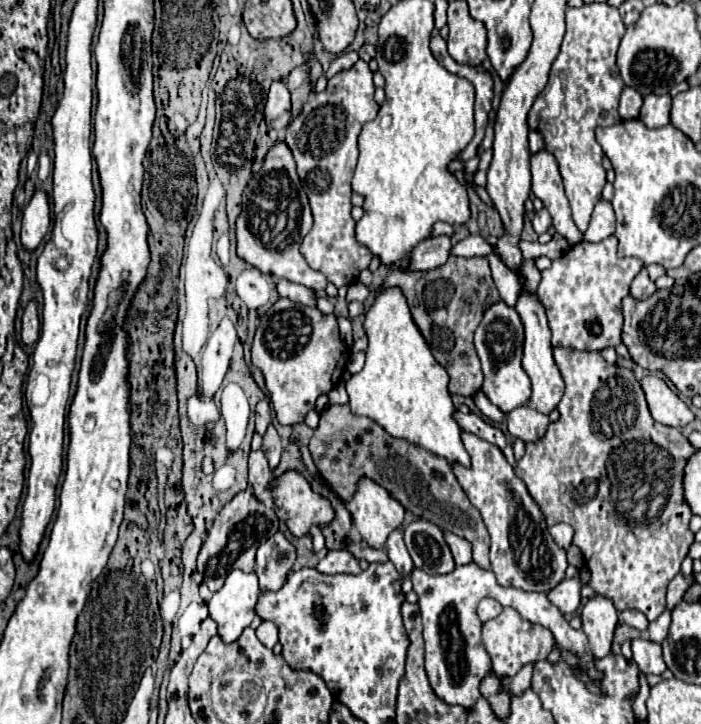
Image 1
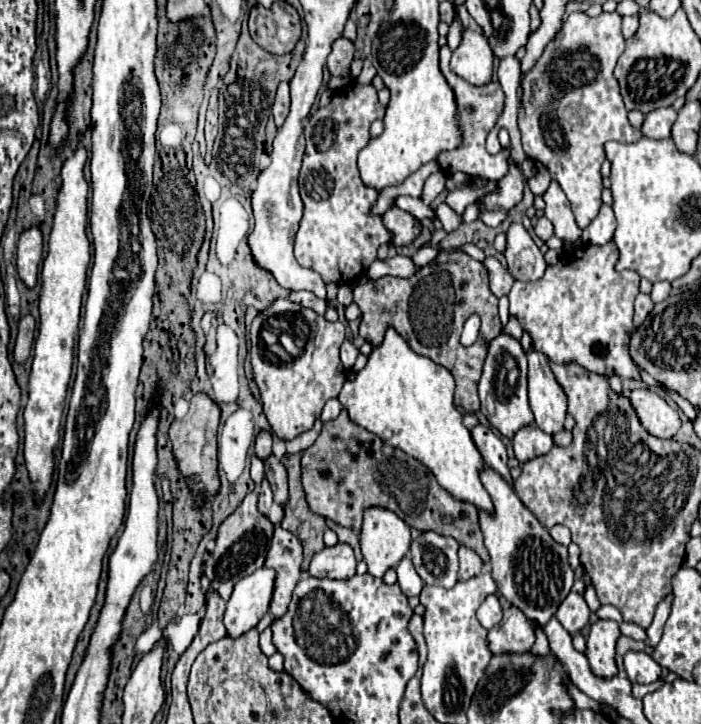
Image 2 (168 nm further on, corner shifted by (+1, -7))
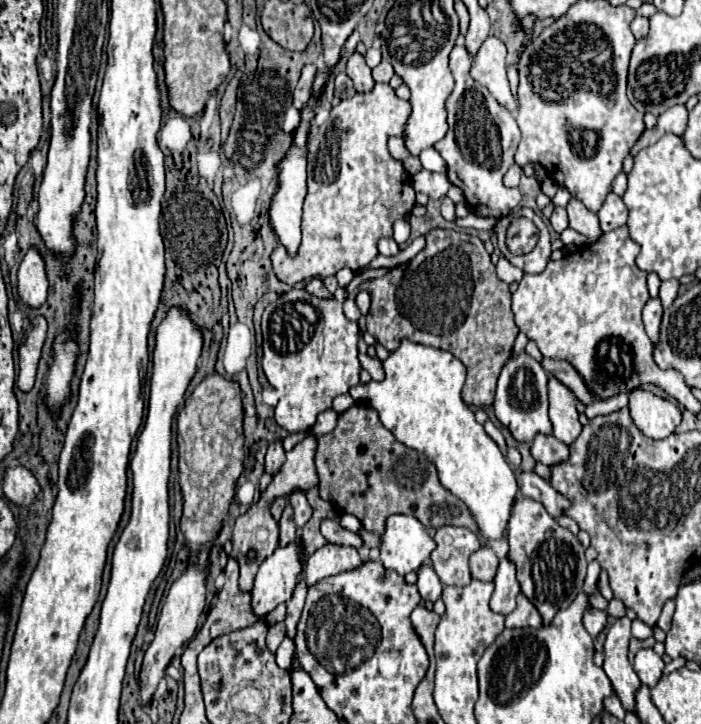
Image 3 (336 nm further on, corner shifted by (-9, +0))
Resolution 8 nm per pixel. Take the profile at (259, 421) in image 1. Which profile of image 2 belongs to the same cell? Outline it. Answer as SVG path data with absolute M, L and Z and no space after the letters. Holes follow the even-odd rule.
M260 431L254 441L254 453L260 459L268 459L272 455L272 435L268 431Z

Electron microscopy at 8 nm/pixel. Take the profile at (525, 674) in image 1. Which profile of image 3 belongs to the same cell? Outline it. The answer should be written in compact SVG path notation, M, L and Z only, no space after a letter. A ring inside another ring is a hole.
M516 496L512 504L512 514L506 528L508 538L508 558L516 564L516 580L520 590L538 608L544 624L552 624L552 616L558 610L568 608L572 600L582 592L582 582L586 576L584 548L574 534L558 526L558 522L548 516L546 508L526 496Z

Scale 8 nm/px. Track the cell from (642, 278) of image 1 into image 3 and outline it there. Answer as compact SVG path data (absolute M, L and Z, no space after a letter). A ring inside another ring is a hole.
M650 298L642 310L642 318L644 318L644 326L646 326L646 334L652 342L658 340L658 328L660 328L660 320L662 320L662 304L660 298Z

